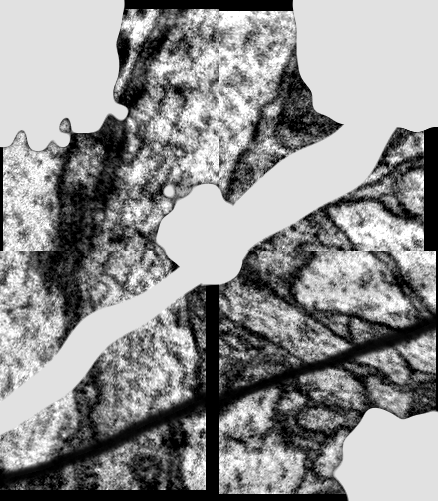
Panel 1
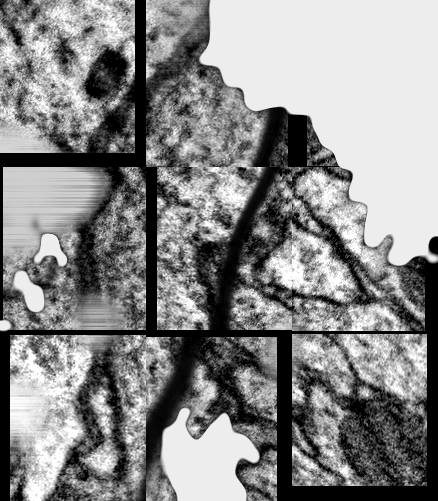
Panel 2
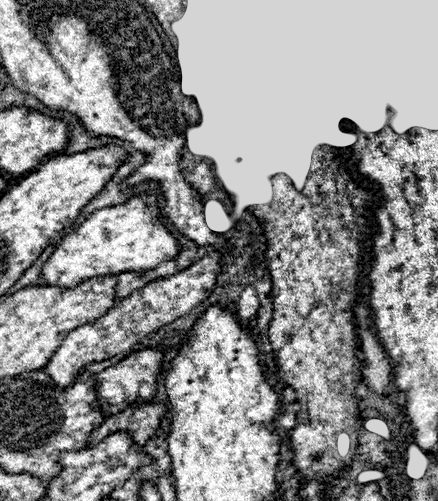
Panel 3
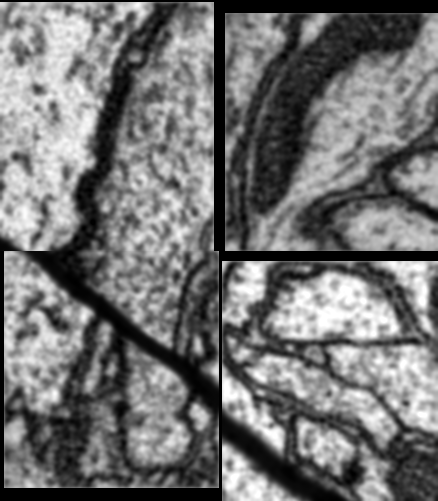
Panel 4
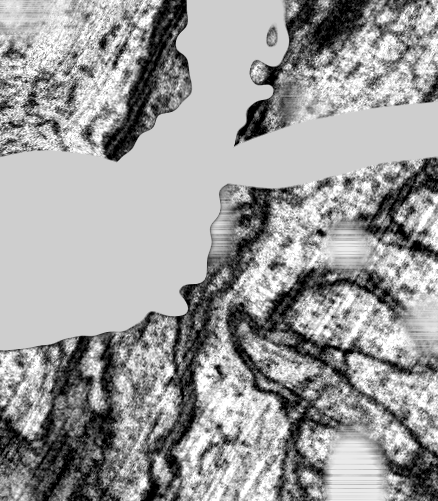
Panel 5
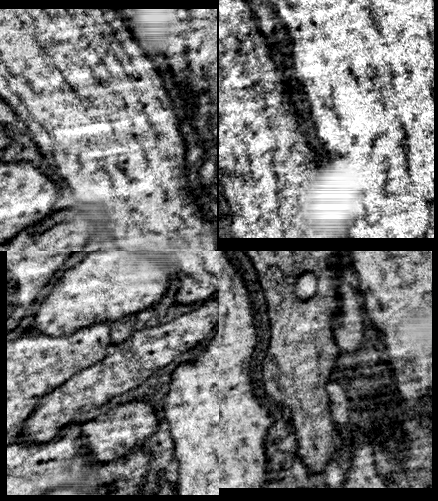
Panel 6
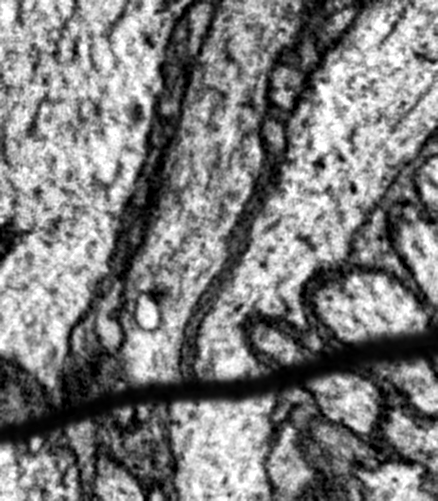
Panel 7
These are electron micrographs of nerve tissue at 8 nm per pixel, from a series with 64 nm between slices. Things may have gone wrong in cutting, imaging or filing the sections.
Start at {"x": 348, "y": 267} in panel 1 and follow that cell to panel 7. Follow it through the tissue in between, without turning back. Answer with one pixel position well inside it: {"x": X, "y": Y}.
{"x": 382, "y": 322}

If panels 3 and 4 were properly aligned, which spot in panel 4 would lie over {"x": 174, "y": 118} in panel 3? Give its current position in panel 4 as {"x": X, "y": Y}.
{"x": 253, "y": 190}

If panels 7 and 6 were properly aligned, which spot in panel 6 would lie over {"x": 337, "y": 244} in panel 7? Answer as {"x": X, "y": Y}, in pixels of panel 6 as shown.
{"x": 131, "y": 246}

